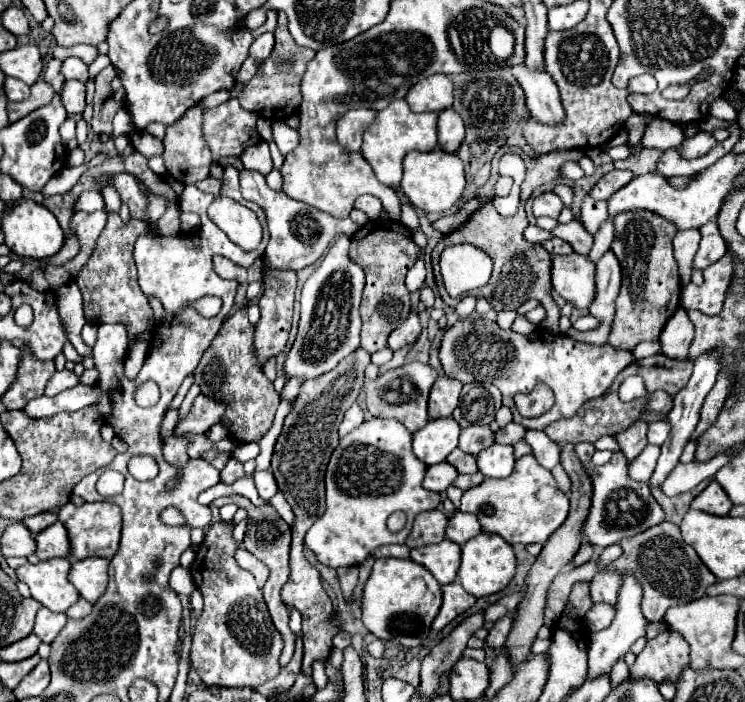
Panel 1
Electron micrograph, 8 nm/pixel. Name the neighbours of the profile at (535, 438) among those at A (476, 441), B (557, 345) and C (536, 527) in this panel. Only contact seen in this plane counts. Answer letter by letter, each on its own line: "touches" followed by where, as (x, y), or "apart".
A: apart
B: touches (535, 429)
C: touches (540, 463)

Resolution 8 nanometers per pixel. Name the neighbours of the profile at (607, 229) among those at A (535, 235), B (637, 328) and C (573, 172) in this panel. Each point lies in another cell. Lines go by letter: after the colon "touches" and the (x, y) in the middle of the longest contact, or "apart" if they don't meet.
A: apart
B: touches (614, 232)
C: apart

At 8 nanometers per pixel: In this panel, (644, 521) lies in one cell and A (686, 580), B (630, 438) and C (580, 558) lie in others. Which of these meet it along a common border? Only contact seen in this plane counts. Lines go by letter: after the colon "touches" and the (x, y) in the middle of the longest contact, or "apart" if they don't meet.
A: touches (641, 531)
B: touches (624, 456)
C: touches (590, 544)

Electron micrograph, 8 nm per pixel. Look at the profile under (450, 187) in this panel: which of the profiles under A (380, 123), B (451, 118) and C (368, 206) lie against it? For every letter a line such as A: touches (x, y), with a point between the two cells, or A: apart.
A: touches (406, 156)
B: touches (446, 152)
C: apart

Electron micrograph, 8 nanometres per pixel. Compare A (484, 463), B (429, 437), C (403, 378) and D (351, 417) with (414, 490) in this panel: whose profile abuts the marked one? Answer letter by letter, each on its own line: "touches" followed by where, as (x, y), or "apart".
A: apart
B: touches (414, 452)
C: touches (396, 419)
D: touches (352, 430)

